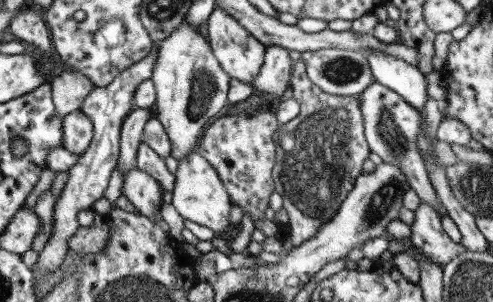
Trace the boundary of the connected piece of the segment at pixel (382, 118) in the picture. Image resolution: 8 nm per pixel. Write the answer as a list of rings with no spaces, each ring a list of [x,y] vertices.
[[[372,81],[360,95],[361,117],[363,117],[363,134],[368,148],[381,161],[392,163],[399,168],[400,173],[416,193],[421,202],[427,202],[432,210],[441,218],[435,205],[434,187],[431,185],[424,161],[416,148],[416,135],[419,132],[419,115],[397,92]]]

